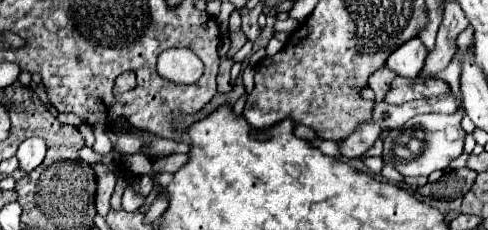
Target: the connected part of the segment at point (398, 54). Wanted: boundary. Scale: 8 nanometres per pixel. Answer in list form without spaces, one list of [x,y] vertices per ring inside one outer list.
[[[411,38],[403,46],[393,50],[385,64],[403,78],[415,78],[425,64],[425,56],[427,56],[427,50],[419,42],[419,38]]]

